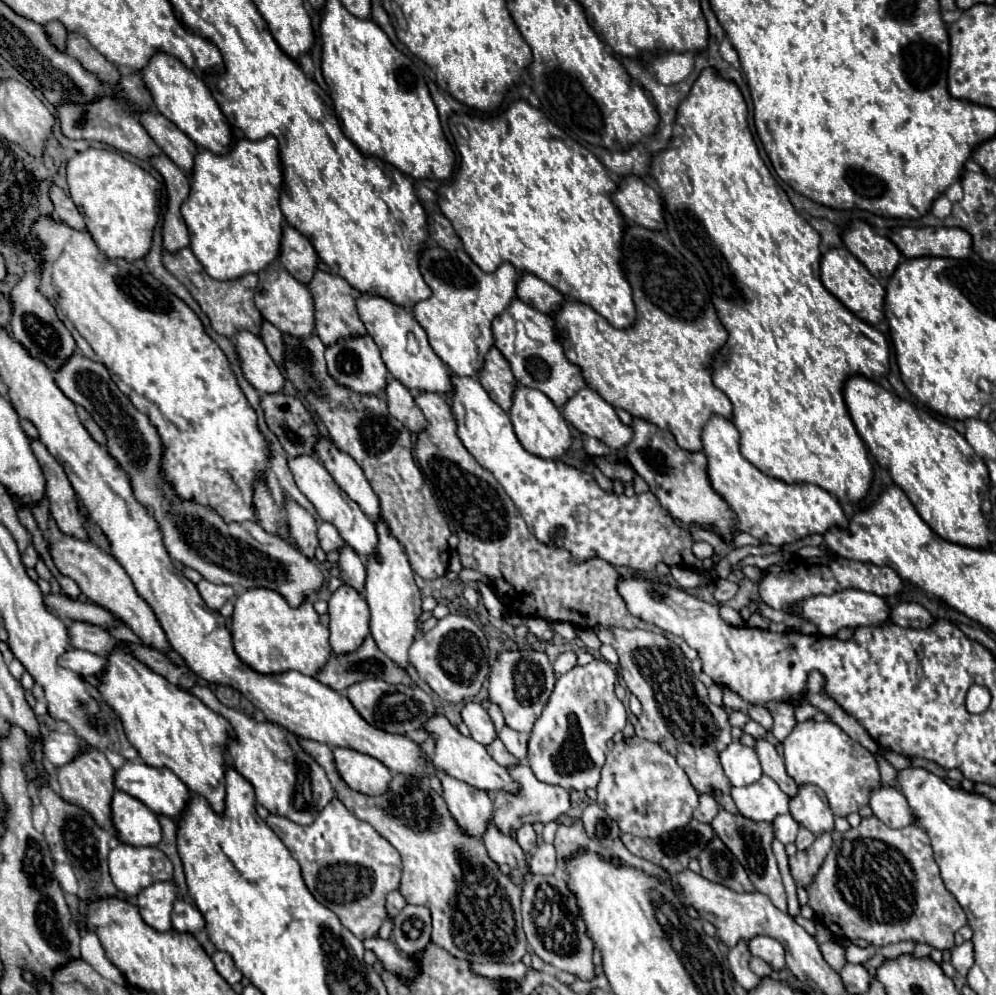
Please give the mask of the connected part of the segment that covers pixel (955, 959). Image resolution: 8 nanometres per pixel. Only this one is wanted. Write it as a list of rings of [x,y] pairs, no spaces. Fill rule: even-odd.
[[[965,941],[963,945],[957,945],[951,949],[951,965],[957,969],[957,973],[967,975],[967,971],[973,965],[973,945],[971,941]]]

